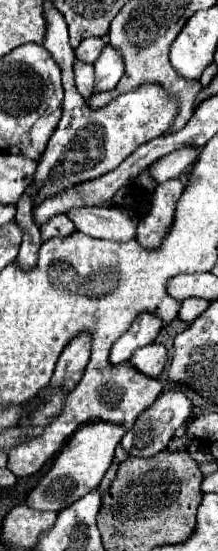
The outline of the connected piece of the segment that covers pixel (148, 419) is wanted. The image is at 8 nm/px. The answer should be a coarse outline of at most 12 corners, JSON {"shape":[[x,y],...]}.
{"shape":[[161,394],[121,440],[133,458],[165,450],[193,404]]}

